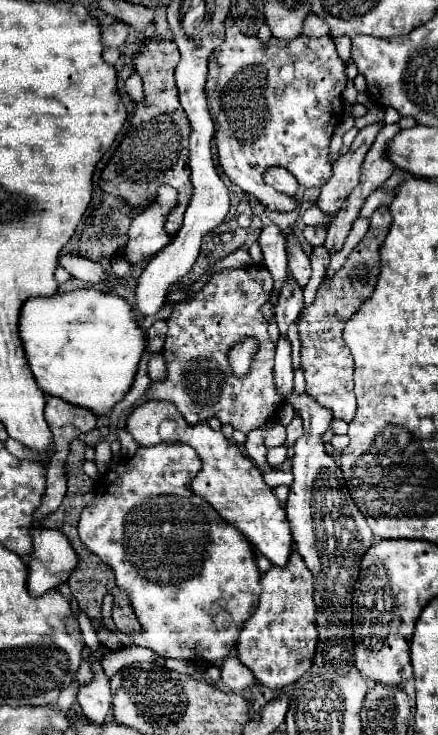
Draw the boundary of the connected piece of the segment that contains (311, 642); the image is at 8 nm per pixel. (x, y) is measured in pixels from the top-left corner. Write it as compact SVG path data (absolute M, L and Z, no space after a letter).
M293 553L287 567L271 567L261 575L261 597L257 611L243 625L237 641L237 659L253 671L253 677L269 687L289 687L311 669L311 657L317 647L317 623L313 601L313 575L305 569L301 555Z

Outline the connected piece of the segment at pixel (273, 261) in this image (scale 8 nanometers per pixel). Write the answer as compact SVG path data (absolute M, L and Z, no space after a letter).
M267 225L259 233L259 245L263 251L263 263L271 271L275 279L275 289L281 289L287 275L287 251L285 251L285 235L277 225Z

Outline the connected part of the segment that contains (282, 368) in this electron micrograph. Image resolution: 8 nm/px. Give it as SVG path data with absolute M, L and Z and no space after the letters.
M279 337L275 355L275 385L283 399L293 391L293 365L291 365L291 343L287 337Z

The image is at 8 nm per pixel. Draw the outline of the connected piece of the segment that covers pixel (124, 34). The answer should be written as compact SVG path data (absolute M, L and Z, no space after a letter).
M117 21L103 29L103 45L105 47L119 47L129 37L129 25L123 21Z

